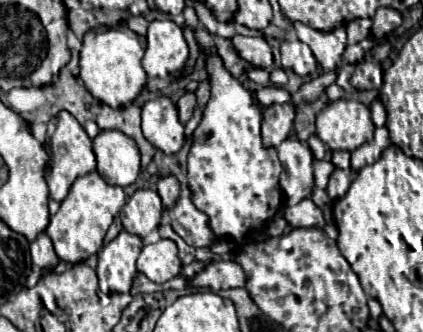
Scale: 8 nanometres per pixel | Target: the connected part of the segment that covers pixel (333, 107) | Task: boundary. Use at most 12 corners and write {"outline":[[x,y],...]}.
{"outline":[[330,101],[316,119],[330,149],[354,151],[374,135],[370,109]]}

